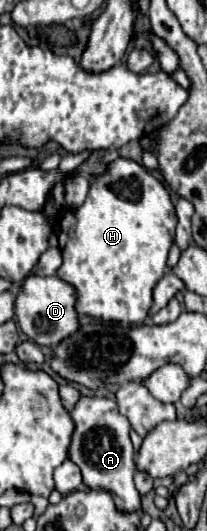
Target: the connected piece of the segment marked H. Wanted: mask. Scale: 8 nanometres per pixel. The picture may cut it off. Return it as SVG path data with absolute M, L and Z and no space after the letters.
M118 158L110 164L104 176L94 178L86 202L80 208L64 210L56 224L56 234L60 226L60 250L64 264L58 270L58 278L72 284L78 290L76 310L78 314L88 314L112 322L140 324L152 306L152 288L166 272L168 252L174 242L176 210L164 184L154 178L144 166Z

